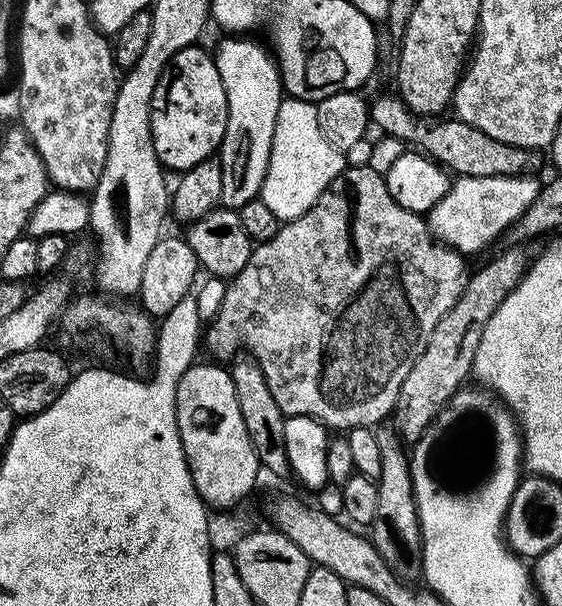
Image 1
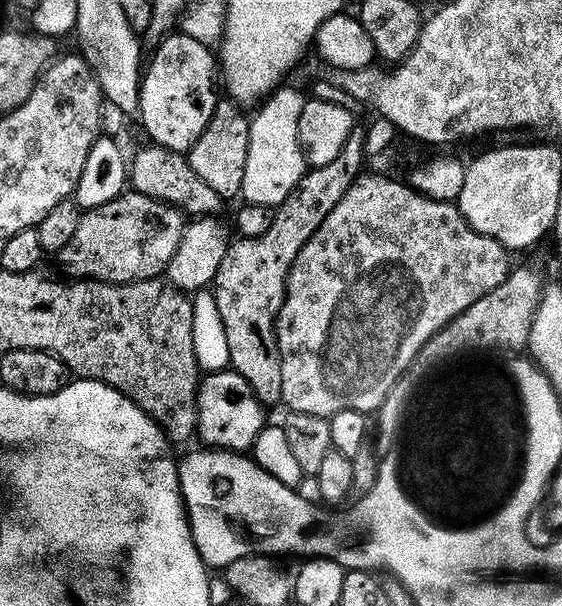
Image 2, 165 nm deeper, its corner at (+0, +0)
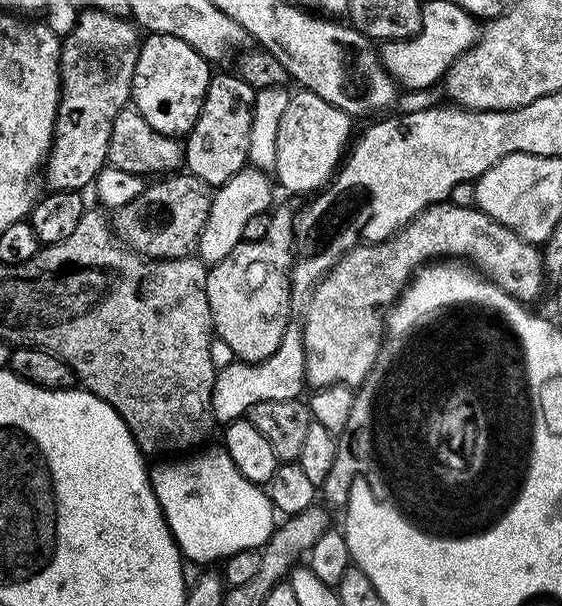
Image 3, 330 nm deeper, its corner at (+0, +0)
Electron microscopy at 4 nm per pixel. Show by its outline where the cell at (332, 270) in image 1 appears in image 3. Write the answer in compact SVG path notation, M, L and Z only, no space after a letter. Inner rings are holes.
M451 202L431 204L413 218L405 228L395 232L377 244L363 242L348 249L340 261L316 283L307 297L308 305L304 308L304 378L313 389L325 388L331 384L358 386L372 372L376 356L380 353L380 342L386 331L386 313L399 300L417 271L429 262L441 258L464 258L469 256L471 263L487 279L494 283L515 300L532 302L544 288L546 273L541 249L529 241L523 240L514 230L502 226L494 218L475 206L456 205Z

